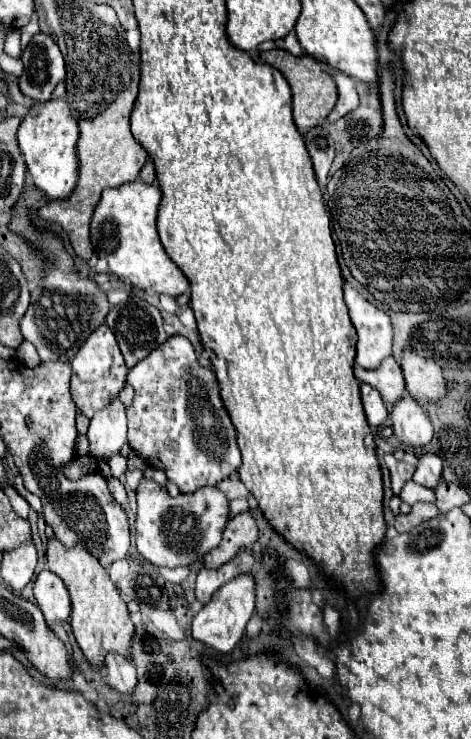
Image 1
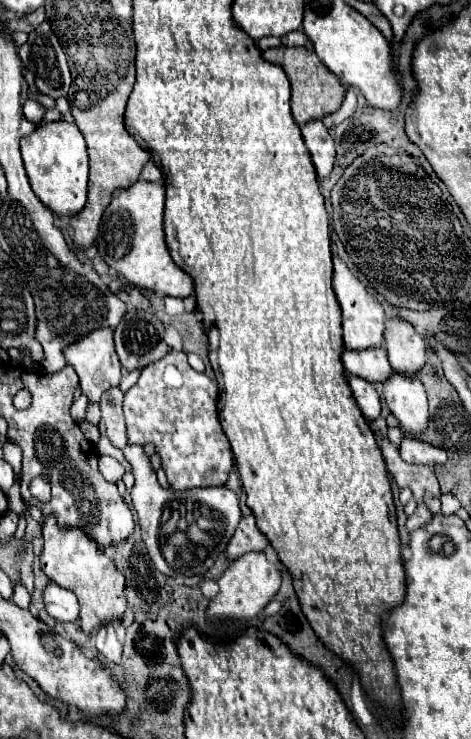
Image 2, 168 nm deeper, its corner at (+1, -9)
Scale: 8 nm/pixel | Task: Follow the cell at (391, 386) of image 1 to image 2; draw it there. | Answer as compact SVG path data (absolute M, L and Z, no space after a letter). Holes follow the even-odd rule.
M371 348L371 350L365 350L365 352L345 350L341 360L343 360L343 366L345 366L347 374L359 376L359 378L369 380L373 384L375 382L383 384L393 374L393 368L387 360L387 350L385 348Z

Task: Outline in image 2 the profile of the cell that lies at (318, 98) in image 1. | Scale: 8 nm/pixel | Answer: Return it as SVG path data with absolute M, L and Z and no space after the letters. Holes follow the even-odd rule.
M279 46L279 48L269 48L263 52L263 58L267 62L273 62L273 64L279 64L289 82L291 82L291 112L293 112L293 118L299 126L307 124L307 120L321 120L323 116L335 112L343 98L345 98L345 88L341 86L339 78L333 76L325 66L323 62L315 56L313 50L309 48L285 48L285 46Z

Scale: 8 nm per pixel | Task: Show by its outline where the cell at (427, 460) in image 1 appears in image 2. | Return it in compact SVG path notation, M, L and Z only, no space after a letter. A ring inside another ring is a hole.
M405 436L399 448L401 456L405 462L409 464L425 464L425 466L437 466L437 464L445 464L447 462L447 452L435 446L429 446L421 440L409 438Z

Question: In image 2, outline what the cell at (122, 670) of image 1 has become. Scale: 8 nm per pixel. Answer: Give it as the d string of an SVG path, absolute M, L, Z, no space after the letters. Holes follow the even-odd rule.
M109 624L107 628L99 628L99 632L95 634L95 648L101 654L101 658L107 658L113 664L121 664L121 656L123 656L123 648L117 640L117 632L115 626Z

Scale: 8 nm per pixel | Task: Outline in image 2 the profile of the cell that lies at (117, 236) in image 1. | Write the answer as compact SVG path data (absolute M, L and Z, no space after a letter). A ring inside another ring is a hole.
M137 180L137 184L129 188L115 190L111 204L103 214L95 244L101 258L109 264L109 268L113 268L129 284L135 284L155 294L187 298L193 294L193 280L171 260L167 252L163 234L163 204L165 204L163 184Z

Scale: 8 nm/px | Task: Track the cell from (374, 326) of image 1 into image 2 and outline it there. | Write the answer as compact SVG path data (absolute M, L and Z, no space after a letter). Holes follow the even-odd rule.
M333 256L333 288L337 294L337 300L343 310L343 338L347 350L363 352L367 348L377 348L383 346L383 328L385 328L385 314L379 304L379 300L369 292L369 288L359 282L345 262L341 262L337 256Z

